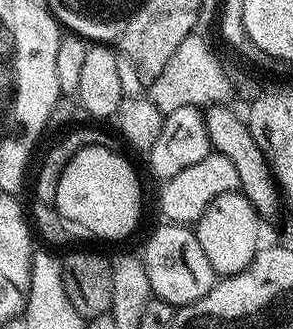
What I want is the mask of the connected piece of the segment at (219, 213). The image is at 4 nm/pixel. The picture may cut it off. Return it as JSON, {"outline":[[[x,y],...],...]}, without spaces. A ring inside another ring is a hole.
{"outline":[[[241,192],[220,196],[207,206],[204,216],[196,224],[196,233],[200,248],[204,248],[215,275],[238,274],[248,268],[248,264],[252,264],[260,249],[258,237],[262,234],[262,225],[262,215],[256,212],[256,208]]]}

